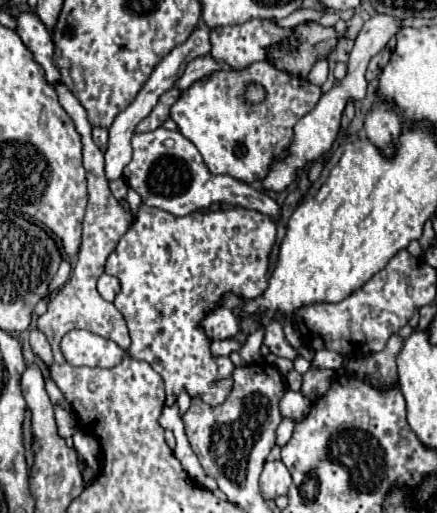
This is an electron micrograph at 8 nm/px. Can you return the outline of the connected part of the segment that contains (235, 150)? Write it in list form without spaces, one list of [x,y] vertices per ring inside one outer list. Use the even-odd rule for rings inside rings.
[[[260,61],[246,71],[226,67],[202,77],[180,95],[170,109],[170,117],[178,125],[178,131],[196,145],[212,173],[230,175],[244,183],[256,183],[268,175],[276,159],[288,157],[294,125],[314,109],[320,95],[320,87],[312,85],[308,79],[280,71],[268,61]],[[252,81],[264,83],[268,93],[266,101],[244,101],[244,87]]]

